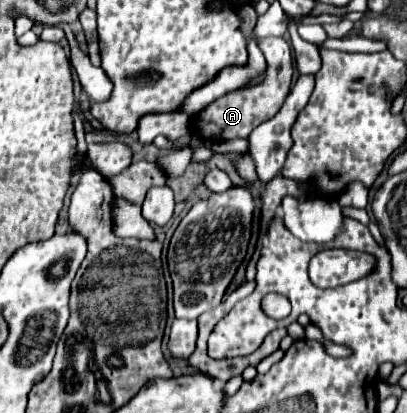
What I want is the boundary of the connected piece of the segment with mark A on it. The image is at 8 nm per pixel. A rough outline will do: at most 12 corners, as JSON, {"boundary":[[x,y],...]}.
{"boundary":[[256,41],[264,81],[206,105],[192,123],[202,141],[244,139],[276,115],[292,81],[290,45]]}

